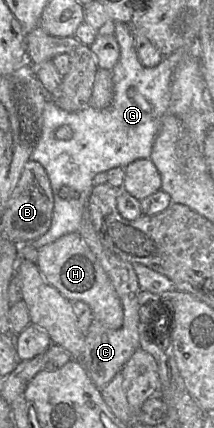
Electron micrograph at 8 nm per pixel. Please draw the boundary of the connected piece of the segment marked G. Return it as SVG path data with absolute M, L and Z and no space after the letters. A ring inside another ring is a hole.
M118 22L115 24L115 39L119 46L119 60L112 69L113 99L111 104L104 109L95 109L92 106L77 111L67 112L48 99L42 114L42 128L39 142L33 150L30 159L39 162L47 172L54 197L52 222L49 230L29 245L38 250L60 237L79 233L80 222L84 209L87 207L89 196L93 189L93 179L100 172L107 172L112 168L125 168L130 163L139 159L149 159L156 136L159 133L162 120L169 111L171 99L171 83L174 70L185 55L185 51L176 51L163 60L156 67L144 67L136 54L135 36L129 24ZM62 126L68 126L73 131L70 140L58 140L55 132ZM62 187L69 187L79 194L79 198L65 199L60 196Z

